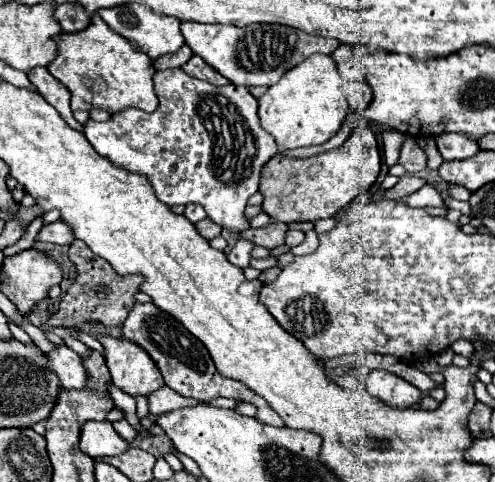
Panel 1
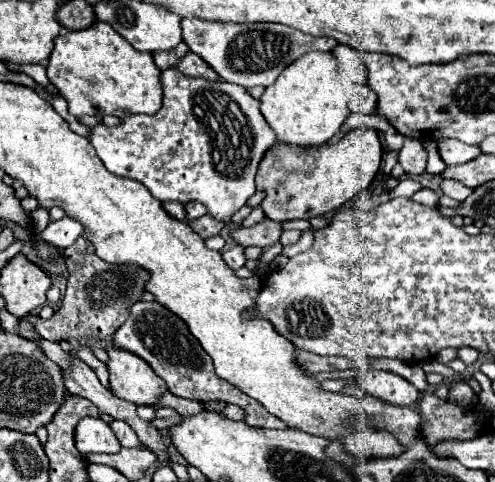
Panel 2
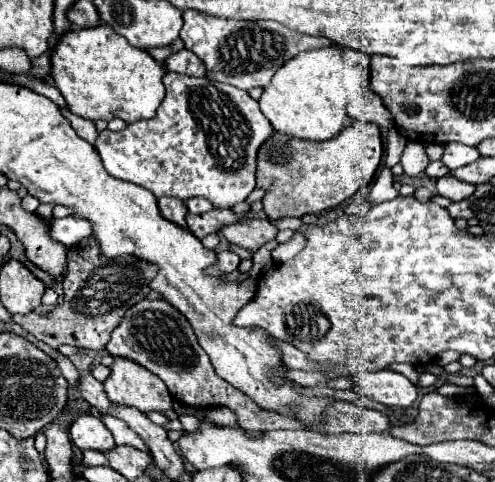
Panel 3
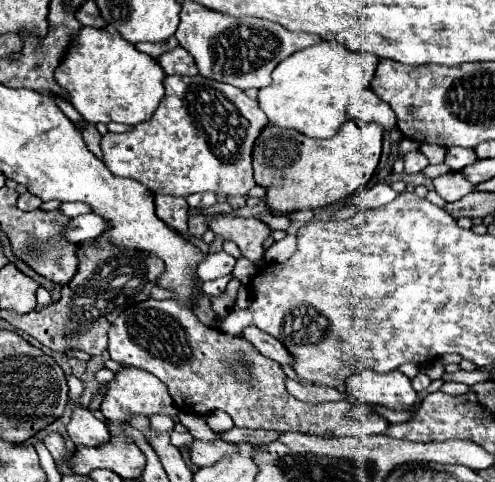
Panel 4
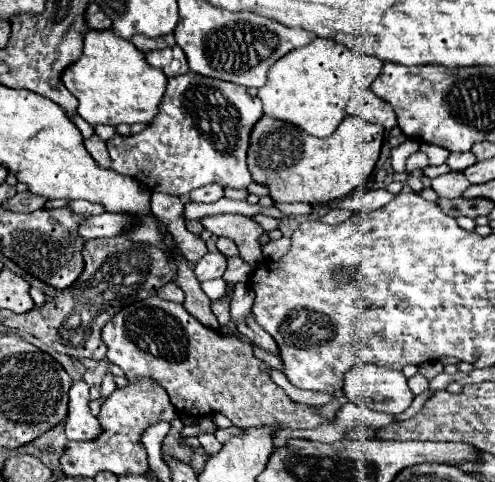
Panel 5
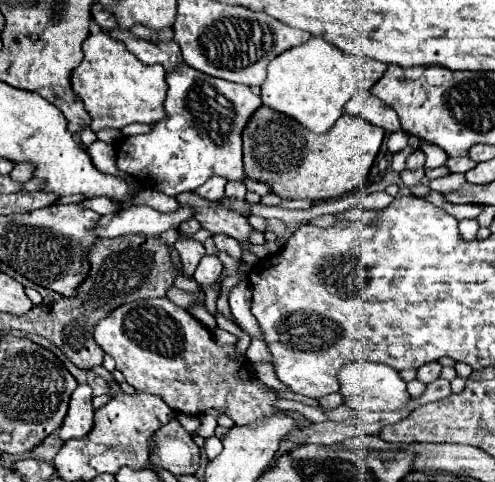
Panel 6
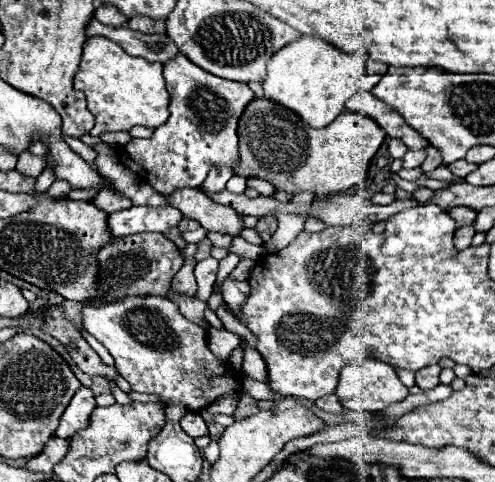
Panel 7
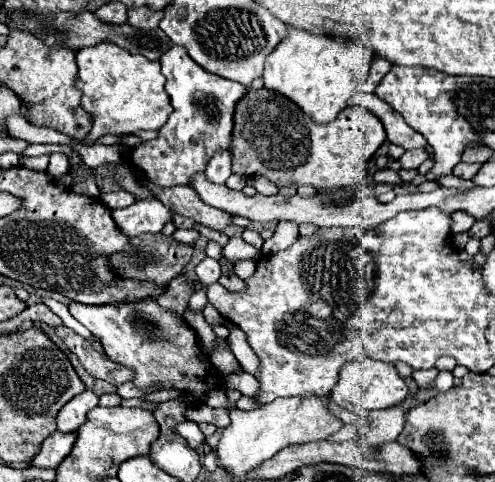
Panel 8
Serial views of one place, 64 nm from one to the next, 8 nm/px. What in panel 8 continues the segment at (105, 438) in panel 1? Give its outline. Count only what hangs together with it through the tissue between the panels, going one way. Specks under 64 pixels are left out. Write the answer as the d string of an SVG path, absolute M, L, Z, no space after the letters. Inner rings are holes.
M86 390L78 396L74 396L68 404L62 406L62 410L56 414L56 424L60 432L76 432L84 420L88 410L98 406L98 396L92 390Z

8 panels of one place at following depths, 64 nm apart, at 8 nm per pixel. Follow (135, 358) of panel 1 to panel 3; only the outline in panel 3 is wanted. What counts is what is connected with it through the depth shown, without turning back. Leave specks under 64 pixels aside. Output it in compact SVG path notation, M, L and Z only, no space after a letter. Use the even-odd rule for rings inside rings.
M128 358L114 360L116 362L110 368L112 374L104 382L104 390L110 402L132 406L140 412L166 412L174 408L174 400L158 376Z

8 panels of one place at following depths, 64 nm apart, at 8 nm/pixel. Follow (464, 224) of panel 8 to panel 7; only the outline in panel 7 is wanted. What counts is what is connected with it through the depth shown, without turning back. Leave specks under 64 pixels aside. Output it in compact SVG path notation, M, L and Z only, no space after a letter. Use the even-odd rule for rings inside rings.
M452 208L450 216L456 220L456 228L470 226L470 224L474 224L474 220L476 220L476 212L470 210L470 208Z

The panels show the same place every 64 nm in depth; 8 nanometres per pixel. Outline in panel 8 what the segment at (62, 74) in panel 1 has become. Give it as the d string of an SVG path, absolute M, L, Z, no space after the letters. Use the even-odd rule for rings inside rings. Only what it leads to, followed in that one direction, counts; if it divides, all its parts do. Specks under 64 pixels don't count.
M102 42L92 48L82 48L76 54L76 66L78 66L78 84L76 86L82 90L80 106L88 114L94 116L90 134L78 143L90 146L104 134L134 134L138 130L160 130L166 124L166 120L172 112L172 104L170 104L170 96L164 90L166 78L160 72L160 62L156 62L156 60L150 62L148 58L144 58L140 54L130 54L128 50L124 50L116 44Z

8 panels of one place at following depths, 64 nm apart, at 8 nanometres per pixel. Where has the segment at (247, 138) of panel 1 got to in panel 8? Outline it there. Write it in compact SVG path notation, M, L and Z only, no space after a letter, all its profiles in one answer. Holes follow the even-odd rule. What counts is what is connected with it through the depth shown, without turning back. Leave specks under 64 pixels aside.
M178 44L170 46L164 56L160 56L160 64L162 74L166 76L166 92L172 100L174 112L160 128L158 138L134 148L130 152L130 160L134 168L148 180L170 188L188 184L190 176L194 176L196 172L204 172L208 156L212 156L212 152L216 152L220 144L224 144L224 148L230 148L232 110L236 106L236 100L244 96L246 88L222 76L208 74L188 56L186 48Z

